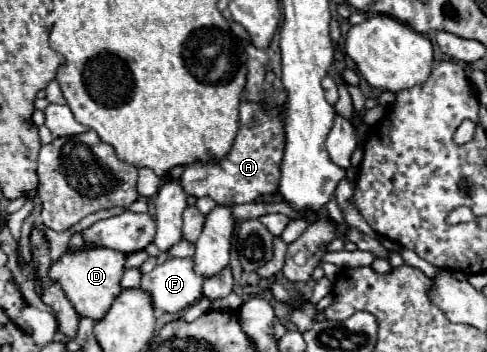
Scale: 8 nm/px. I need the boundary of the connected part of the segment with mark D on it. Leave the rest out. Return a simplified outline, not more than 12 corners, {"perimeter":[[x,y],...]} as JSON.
{"perimeter":[[68,249],[52,263],[78,315],[98,321],[122,291],[126,255]]}

